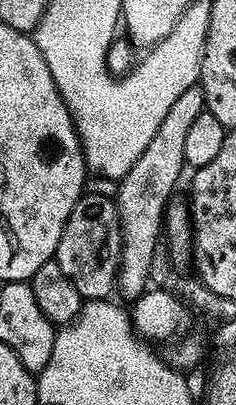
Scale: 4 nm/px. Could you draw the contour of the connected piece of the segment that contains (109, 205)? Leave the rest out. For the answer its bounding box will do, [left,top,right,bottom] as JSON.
[55,192,123,299]

